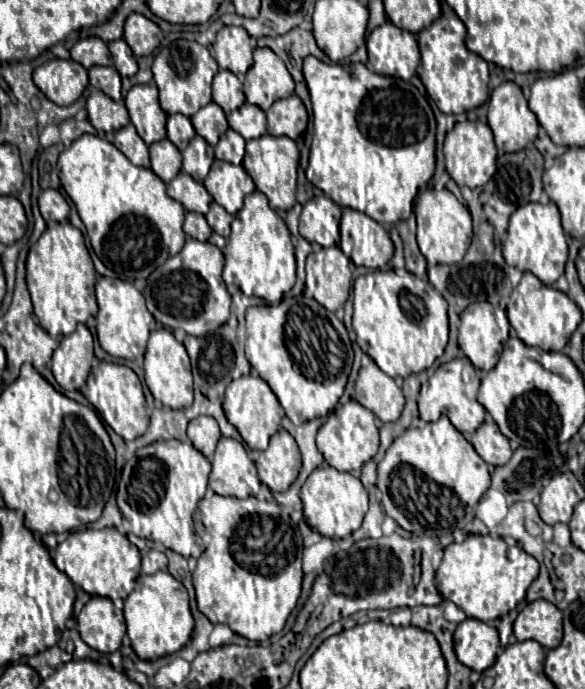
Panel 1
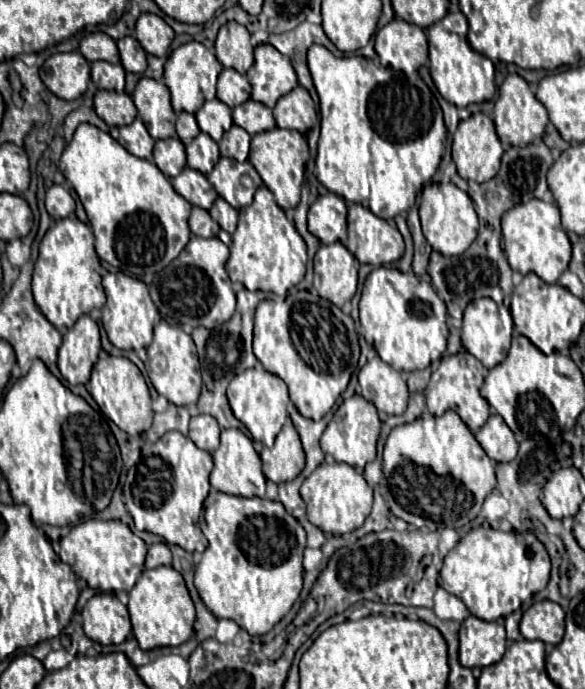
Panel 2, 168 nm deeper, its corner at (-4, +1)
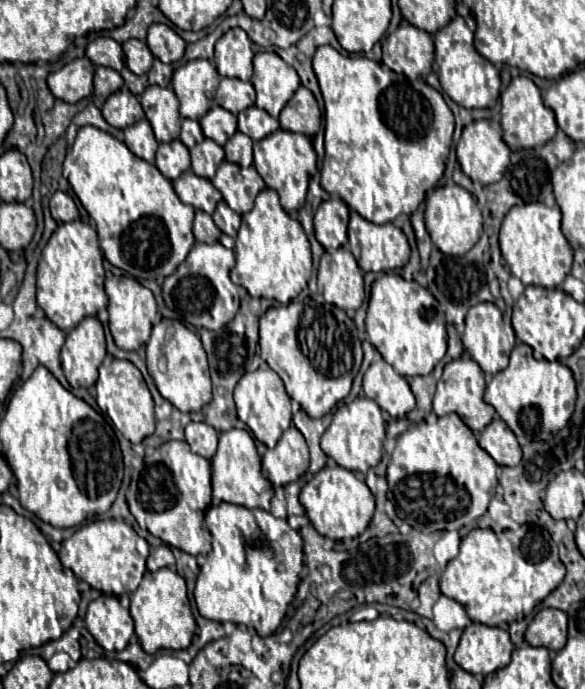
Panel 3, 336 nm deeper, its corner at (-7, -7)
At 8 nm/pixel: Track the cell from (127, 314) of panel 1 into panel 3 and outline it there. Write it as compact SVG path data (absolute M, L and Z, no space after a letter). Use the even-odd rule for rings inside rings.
M108 275L104 289L109 299L109 328L114 337L114 343L124 351L138 351L148 341L154 321L157 323L161 319L152 291L146 289L144 285L140 285L138 281L134 281L132 277L124 277L124 275L120 275L120 277Z

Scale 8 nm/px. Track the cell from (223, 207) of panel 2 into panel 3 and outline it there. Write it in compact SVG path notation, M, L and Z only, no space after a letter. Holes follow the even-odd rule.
M224 201L218 203L212 219L214 219L216 227L218 227L222 233L230 235L230 237L236 237L238 227L240 227L240 223L242 223L242 217L240 217L236 211L232 211Z

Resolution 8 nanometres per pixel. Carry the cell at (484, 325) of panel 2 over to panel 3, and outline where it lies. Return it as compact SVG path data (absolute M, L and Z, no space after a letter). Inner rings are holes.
M478 303L470 307L466 315L466 331L462 335L464 349L472 355L472 359L482 367L484 373L498 373L508 367L508 359L516 345L516 335L510 323L502 323L503 313L494 303Z

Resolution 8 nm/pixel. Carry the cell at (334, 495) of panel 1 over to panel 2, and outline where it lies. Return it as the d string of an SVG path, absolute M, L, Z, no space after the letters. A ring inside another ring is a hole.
M325 461L321 463L301 485L301 497L307 505L307 517L321 531L343 535L355 531L363 525L365 517L373 506L373 489L367 485L363 475L359 475L347 463Z

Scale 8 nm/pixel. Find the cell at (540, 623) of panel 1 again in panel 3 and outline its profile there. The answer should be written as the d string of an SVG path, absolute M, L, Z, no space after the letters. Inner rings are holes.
M542 609L528 625L526 641L534 647L560 651L566 643L566 623L568 623L568 617L564 611Z

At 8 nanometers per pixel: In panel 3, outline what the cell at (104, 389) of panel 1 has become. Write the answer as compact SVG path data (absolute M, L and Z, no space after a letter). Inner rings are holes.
M106 357L102 367L100 367L100 377L96 381L96 403L102 413L106 413L116 429L132 443L142 443L146 437L154 433L156 427L156 417L154 417L154 401L150 395L150 389L136 371L136 367L128 361L120 361L114 357Z

